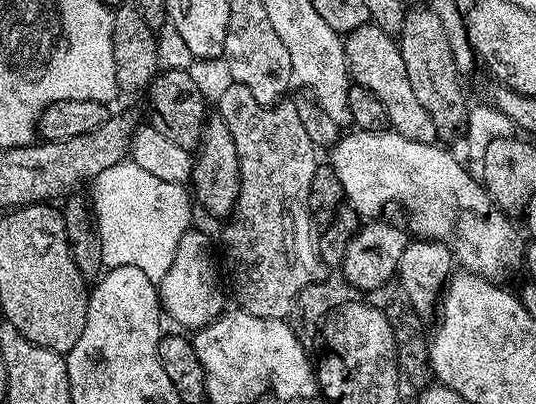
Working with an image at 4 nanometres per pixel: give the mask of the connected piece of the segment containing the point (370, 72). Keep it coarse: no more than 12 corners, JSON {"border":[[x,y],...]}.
{"border":[[367,23],[345,34],[353,84],[384,103],[390,129],[439,140],[408,83],[395,38]]}

